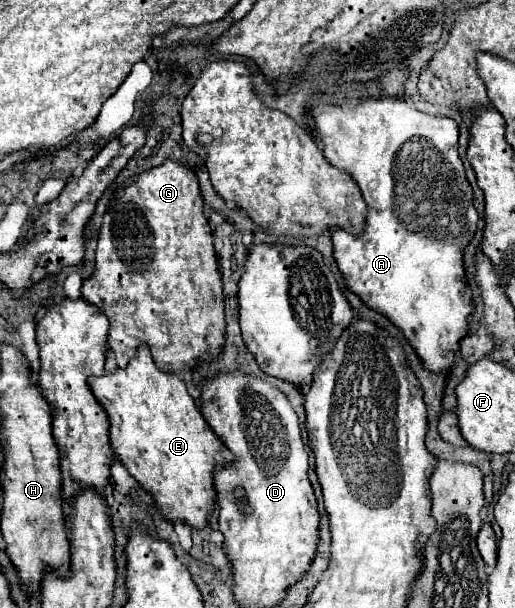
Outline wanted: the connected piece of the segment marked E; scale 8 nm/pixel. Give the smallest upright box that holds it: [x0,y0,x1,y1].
[87,344,231,528]

